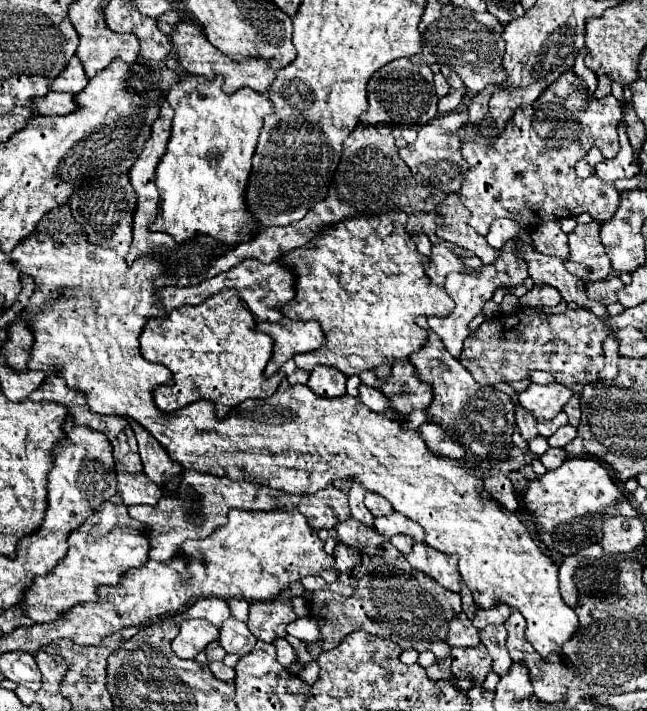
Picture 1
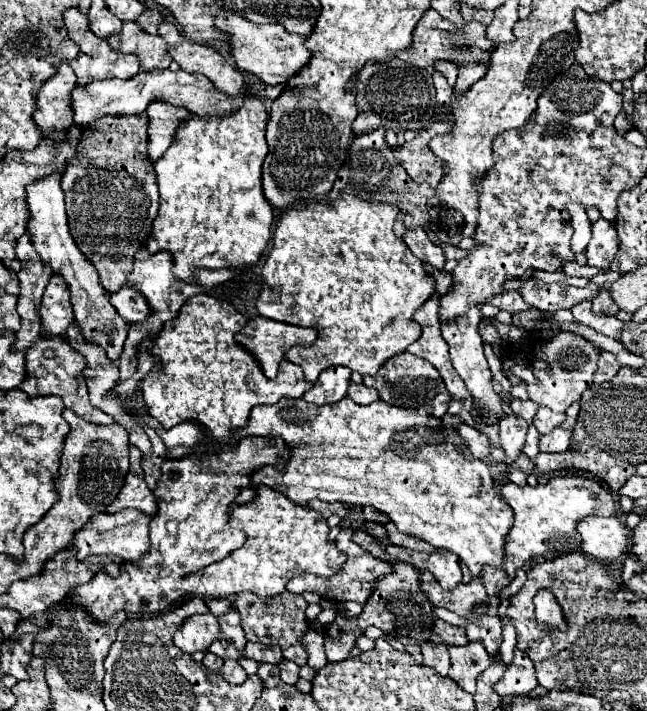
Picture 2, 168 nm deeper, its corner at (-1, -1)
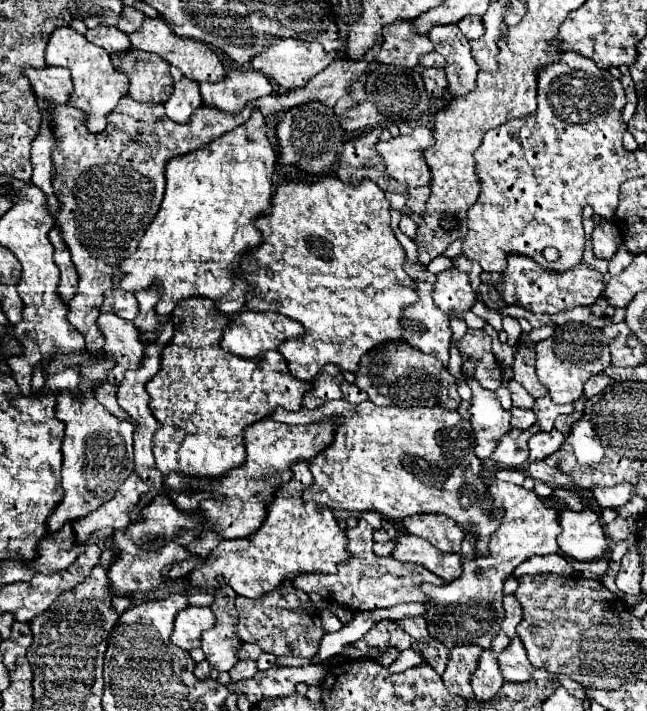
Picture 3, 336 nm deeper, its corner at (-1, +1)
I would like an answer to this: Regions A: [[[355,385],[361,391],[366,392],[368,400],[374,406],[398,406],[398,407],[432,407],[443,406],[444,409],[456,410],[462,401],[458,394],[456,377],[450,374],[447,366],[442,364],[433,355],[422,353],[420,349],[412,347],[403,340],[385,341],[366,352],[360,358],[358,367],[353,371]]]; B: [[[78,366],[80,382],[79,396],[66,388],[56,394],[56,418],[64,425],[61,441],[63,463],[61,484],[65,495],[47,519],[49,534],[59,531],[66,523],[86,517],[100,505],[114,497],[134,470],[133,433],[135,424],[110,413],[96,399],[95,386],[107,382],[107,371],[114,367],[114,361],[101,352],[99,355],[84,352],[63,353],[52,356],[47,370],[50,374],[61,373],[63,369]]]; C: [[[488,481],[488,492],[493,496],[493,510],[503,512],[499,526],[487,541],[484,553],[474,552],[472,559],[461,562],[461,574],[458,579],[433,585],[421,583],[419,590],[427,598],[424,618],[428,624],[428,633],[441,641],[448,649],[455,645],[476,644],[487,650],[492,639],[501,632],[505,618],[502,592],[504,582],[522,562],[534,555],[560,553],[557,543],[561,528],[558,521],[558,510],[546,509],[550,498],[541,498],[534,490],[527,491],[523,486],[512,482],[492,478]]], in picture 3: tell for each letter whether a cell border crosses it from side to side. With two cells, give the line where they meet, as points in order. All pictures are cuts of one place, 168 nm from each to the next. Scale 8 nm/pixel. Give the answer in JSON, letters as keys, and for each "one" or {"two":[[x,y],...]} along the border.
{"A":"one","B":"one","C":"one"}

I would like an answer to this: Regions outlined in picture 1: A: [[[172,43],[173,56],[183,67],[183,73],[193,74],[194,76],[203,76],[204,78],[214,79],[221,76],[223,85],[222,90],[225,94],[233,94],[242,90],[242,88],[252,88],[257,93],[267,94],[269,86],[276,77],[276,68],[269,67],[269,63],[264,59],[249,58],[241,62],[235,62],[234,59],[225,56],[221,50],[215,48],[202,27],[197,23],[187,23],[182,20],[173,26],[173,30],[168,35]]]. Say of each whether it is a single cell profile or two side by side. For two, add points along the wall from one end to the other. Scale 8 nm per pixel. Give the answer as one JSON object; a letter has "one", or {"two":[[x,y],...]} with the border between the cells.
{"A":"one"}

